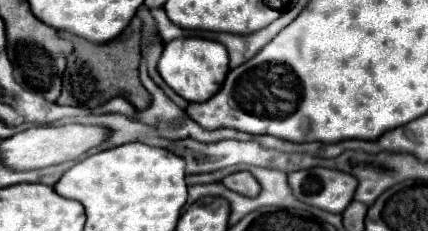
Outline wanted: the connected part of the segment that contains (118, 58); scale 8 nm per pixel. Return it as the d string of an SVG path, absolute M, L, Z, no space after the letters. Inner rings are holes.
M134 16L134 20L128 24L128 28L118 38L114 38L106 44L94 44L84 38L76 38L74 34L68 34L68 32L62 32L62 34L66 38L70 38L76 48L66 58L68 66L64 72L62 94L58 98L58 104L94 108L114 96L122 96L122 98L130 100L138 110L148 108L150 94L142 86L140 76L138 76L140 36L142 36L142 20L138 16Z

